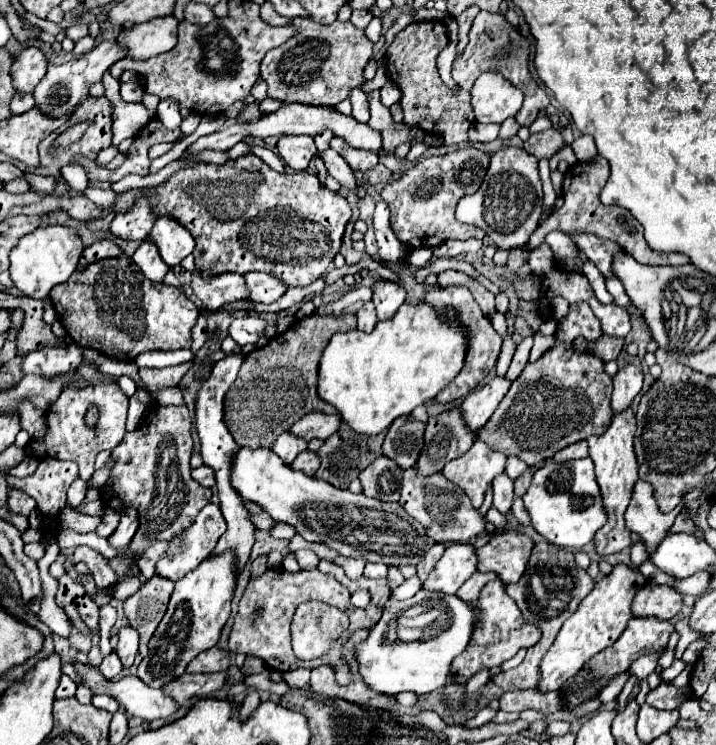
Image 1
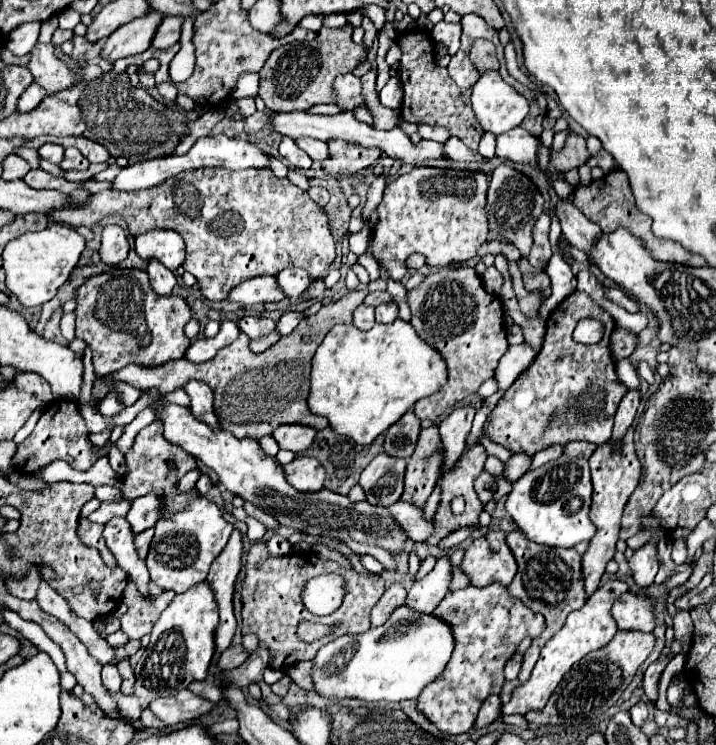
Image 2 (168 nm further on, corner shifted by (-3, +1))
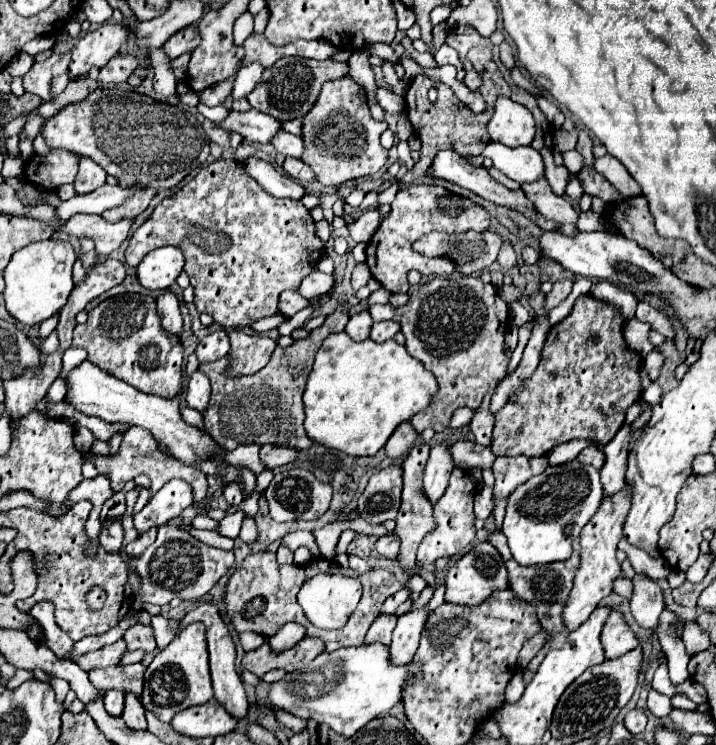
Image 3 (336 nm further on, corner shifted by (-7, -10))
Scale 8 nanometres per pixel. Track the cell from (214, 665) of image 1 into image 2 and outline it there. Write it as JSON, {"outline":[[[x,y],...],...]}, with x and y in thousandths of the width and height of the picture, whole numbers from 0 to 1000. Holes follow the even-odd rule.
{"outline":[[[332,866],[332,868],[318,868],[318,871],[310,877],[310,882],[307,882],[307,898],[310,898],[310,901],[330,898],[330,895],[335,895],[335,893],[346,885],[346,879],[349,879],[349,877],[344,877],[344,871],[341,871],[338,866]]]}

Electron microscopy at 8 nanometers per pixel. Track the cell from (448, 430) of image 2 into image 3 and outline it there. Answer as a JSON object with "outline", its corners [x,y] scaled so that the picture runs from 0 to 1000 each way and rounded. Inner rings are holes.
{"outline":[[[617,593],[606,599],[592,631],[592,663],[603,677],[609,677],[609,671],[620,663],[631,631],[634,631],[634,617],[628,609],[628,596]]]}

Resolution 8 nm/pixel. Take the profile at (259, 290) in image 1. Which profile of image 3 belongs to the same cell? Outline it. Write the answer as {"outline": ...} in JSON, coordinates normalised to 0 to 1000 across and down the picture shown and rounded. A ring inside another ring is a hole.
{"outline":[[[436,365],[433,370],[427,370],[416,387],[416,392],[427,400],[427,403],[436,403],[447,395],[455,395],[464,389],[464,381],[466,381],[466,370],[464,368],[453,368],[453,365]]]}

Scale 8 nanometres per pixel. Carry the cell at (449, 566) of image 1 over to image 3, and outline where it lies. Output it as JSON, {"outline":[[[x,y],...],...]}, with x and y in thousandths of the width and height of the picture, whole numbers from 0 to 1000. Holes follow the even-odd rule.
{"outline":[[[581,816],[556,830],[556,840],[550,843],[545,864],[545,881],[550,891],[567,891],[578,883],[589,854],[589,843],[598,832],[595,827],[601,827],[595,816]]]}

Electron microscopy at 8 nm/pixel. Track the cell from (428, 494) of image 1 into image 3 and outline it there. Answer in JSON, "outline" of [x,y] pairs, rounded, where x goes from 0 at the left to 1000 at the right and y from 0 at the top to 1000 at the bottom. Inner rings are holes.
{"outline":[[[550,714],[531,719],[525,728],[525,738],[528,738],[528,744],[534,744],[539,749],[553,749],[559,741],[559,722]]]}

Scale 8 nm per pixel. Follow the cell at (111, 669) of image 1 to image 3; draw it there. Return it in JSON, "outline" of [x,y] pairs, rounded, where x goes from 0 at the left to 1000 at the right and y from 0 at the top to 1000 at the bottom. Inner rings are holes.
{"outline":[[[148,929],[145,932],[145,948],[148,948],[151,958],[168,961],[170,950],[173,950],[173,932],[170,929]]]}

